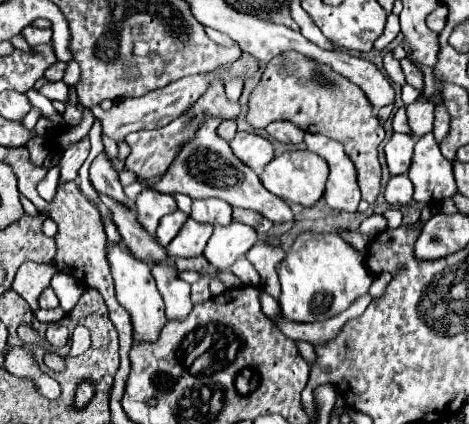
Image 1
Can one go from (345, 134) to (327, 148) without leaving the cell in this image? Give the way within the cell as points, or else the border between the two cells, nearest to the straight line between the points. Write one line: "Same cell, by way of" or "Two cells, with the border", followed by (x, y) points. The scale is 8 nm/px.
Two cells, with the border (305, 132), (330, 137), (343, 145), (347, 157), (351, 159), (357, 170), (357, 183), (360, 187), (362, 199)

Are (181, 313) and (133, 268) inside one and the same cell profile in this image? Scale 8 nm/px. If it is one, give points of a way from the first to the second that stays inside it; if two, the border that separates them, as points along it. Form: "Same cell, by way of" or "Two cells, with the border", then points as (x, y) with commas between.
Two cells, with the border (150, 264), (151, 273), (155, 278), (157, 289), (159, 290), (159, 293), (161, 294), (161, 297), (164, 301), (164, 310), (167, 316), (167, 320)

